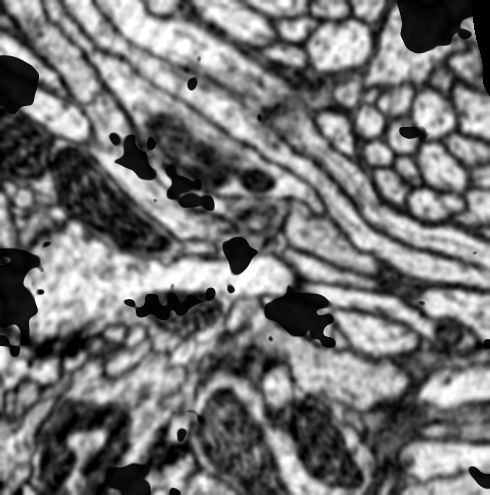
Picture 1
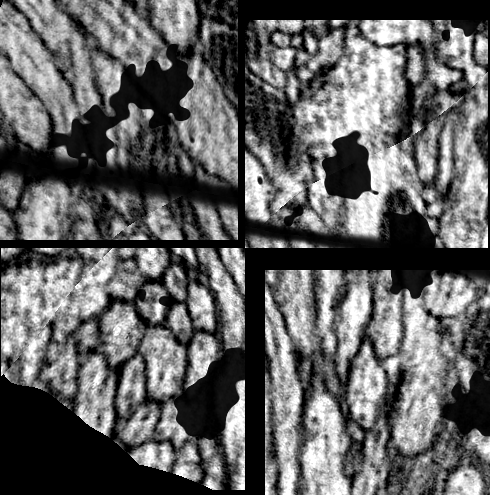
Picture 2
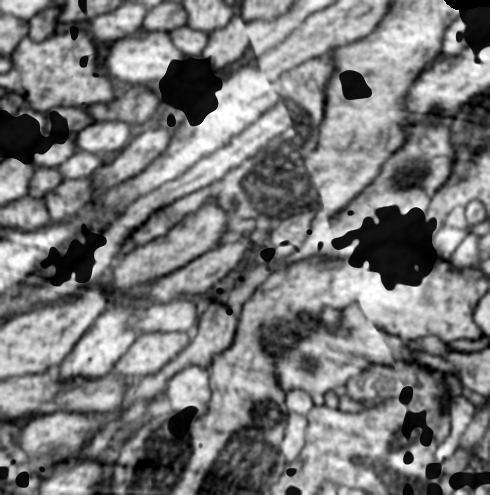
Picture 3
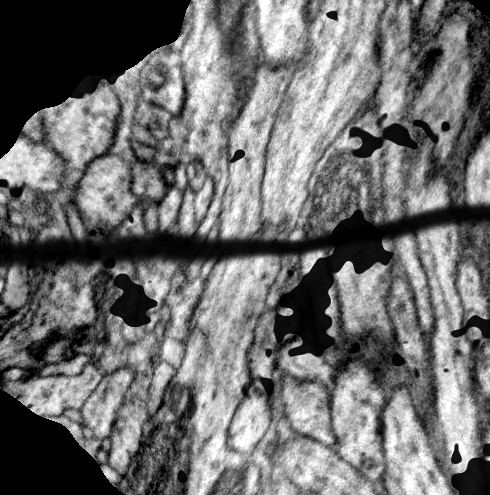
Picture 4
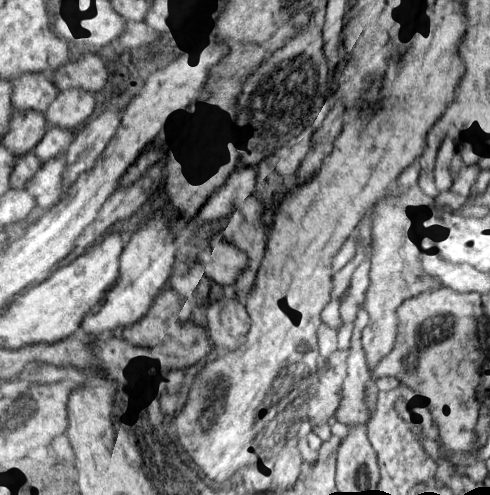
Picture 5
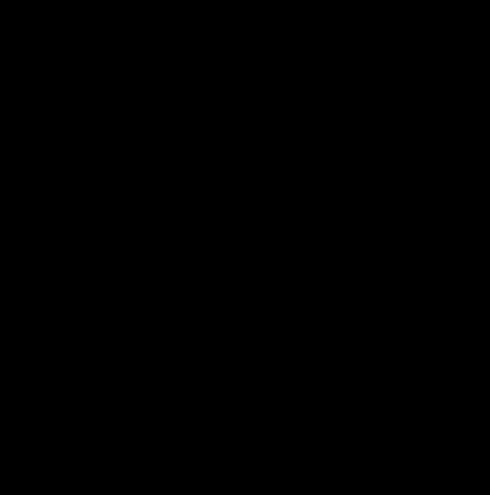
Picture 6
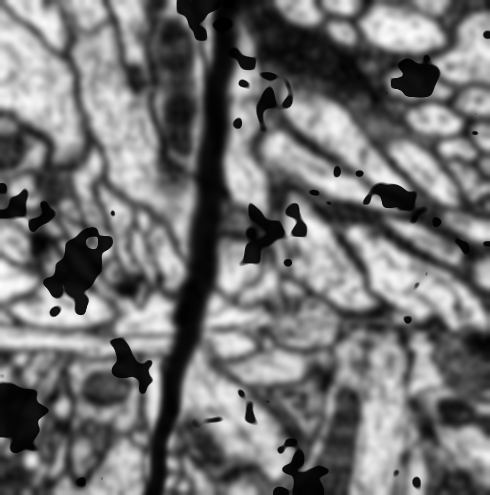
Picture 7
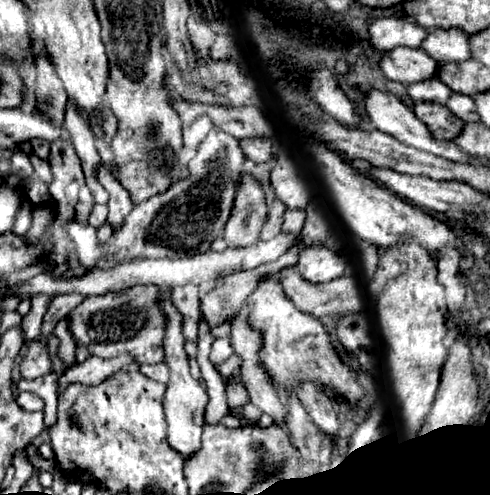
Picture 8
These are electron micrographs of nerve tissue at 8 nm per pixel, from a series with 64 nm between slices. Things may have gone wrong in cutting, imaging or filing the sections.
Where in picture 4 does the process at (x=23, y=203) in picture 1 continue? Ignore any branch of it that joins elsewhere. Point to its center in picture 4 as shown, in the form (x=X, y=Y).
(x=202, y=198)

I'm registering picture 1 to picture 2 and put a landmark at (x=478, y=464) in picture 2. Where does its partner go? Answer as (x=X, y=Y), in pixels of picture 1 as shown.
(x=407, y=466)

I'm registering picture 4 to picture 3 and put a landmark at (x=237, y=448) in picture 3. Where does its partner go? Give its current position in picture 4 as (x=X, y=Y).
(x=180, y=459)

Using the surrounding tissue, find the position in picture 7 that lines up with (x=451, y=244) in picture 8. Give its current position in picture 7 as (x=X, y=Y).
(x=470, y=310)

